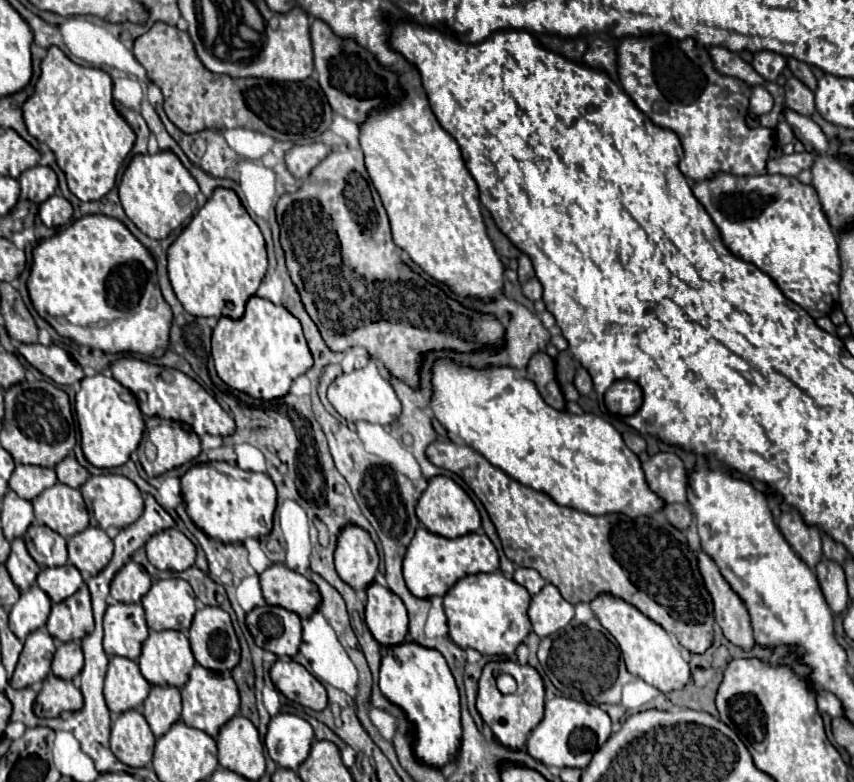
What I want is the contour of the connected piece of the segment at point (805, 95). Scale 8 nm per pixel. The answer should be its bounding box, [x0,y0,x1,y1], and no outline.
[786,76,814,116]

